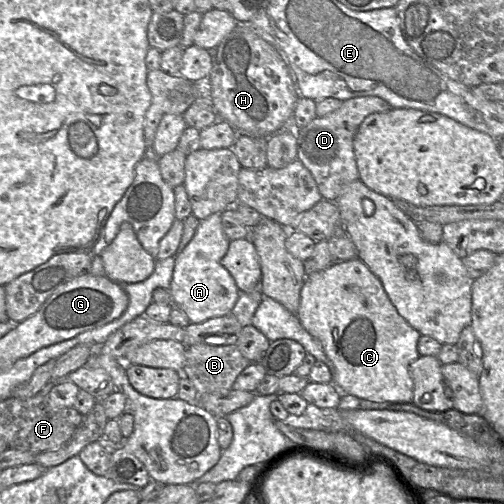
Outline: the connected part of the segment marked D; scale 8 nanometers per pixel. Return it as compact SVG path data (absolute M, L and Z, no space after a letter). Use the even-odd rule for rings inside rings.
M361 96L343 101L335 111L316 117L297 133L297 159L311 172L323 199L335 202L344 186L358 180L359 172L354 154L354 136L363 120L370 114L386 112L392 107L377 96Z

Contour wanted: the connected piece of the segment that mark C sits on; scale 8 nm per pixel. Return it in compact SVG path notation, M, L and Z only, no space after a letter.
M359 258L307 275L297 317L331 360L332 383L340 392L373 402L412 403L413 380L409 366L420 356L417 344L421 334L398 313L379 278Z

